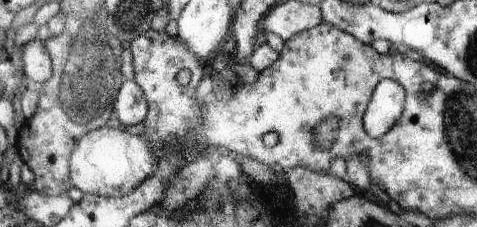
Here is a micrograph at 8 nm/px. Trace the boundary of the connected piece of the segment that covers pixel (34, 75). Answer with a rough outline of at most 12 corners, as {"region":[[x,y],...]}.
{"region":[[34,39],[22,52],[24,78],[44,83],[52,75],[45,41]]}

